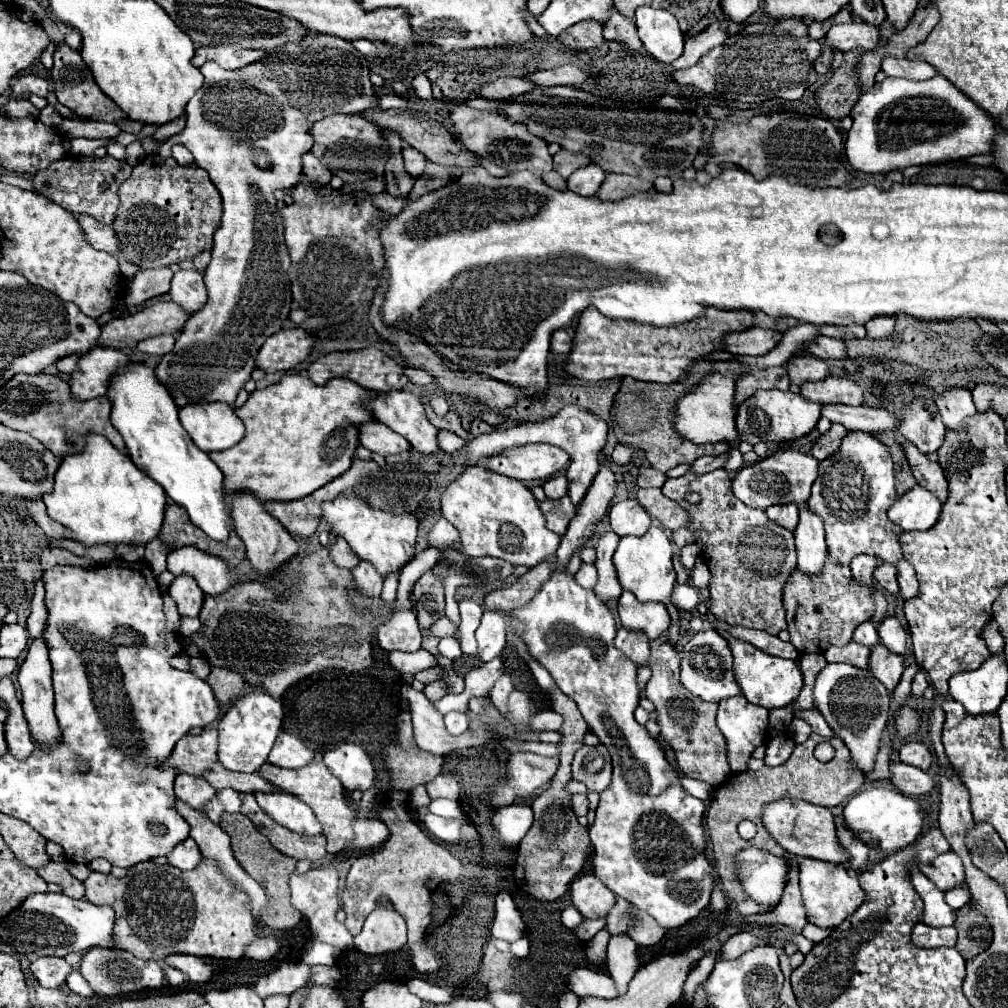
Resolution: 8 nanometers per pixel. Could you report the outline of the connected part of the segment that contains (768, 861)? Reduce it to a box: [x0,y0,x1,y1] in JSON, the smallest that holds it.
[738,848,788,906]

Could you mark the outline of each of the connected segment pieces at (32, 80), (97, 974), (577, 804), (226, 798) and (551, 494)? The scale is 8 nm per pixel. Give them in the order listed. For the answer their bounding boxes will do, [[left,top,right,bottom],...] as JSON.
[[14,74,48,96],[80,946,166,996],[572,794,588,816],[218,788,242,814],[542,472,568,498]]

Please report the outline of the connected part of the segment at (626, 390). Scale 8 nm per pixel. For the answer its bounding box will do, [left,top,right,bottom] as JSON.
[612,360,730,472]

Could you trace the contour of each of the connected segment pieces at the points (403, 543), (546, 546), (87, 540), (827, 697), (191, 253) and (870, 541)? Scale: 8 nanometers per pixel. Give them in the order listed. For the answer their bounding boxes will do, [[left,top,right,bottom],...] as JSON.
[[322,494,418,576],[442,468,560,566],[42,434,166,546],[814,664,890,774],[112,156,222,268],[806,432,902,566]]

